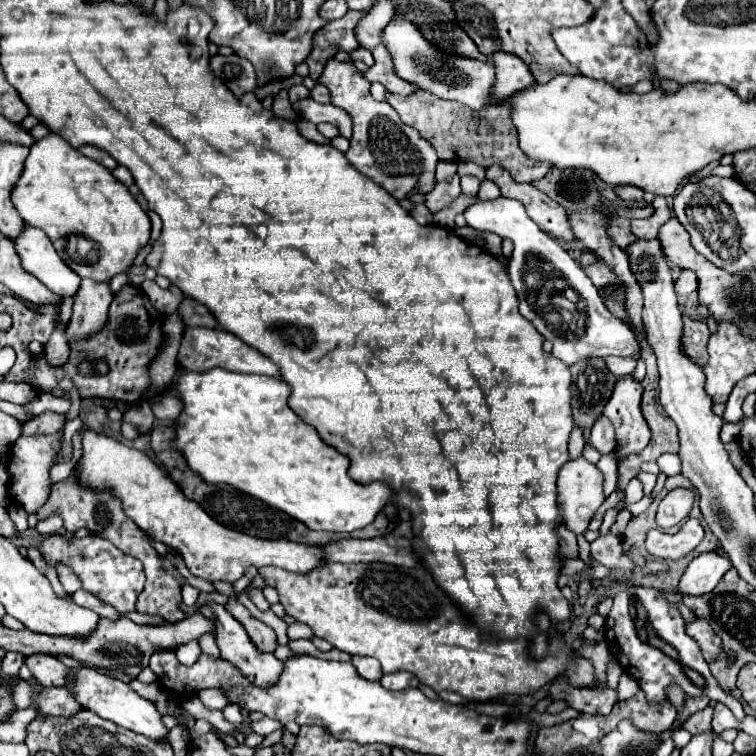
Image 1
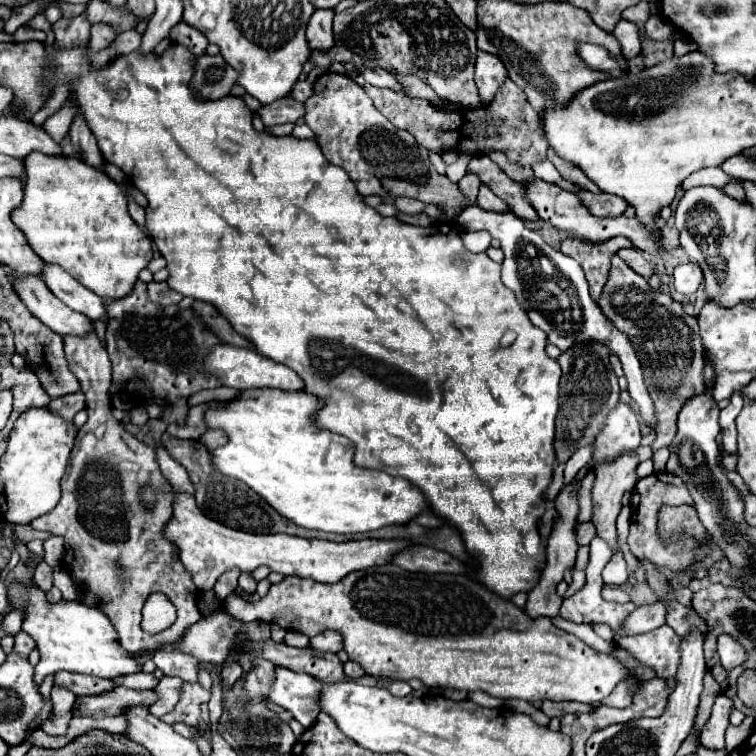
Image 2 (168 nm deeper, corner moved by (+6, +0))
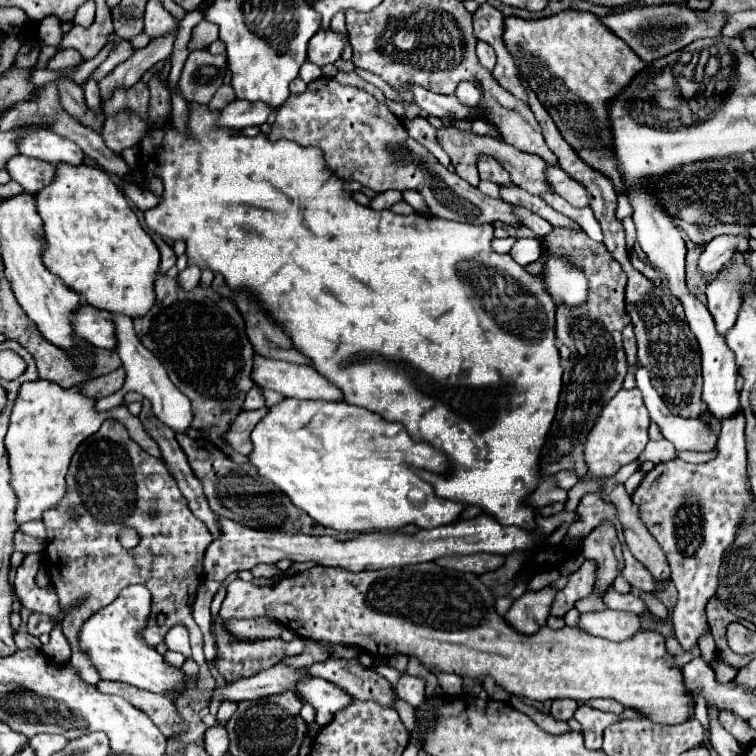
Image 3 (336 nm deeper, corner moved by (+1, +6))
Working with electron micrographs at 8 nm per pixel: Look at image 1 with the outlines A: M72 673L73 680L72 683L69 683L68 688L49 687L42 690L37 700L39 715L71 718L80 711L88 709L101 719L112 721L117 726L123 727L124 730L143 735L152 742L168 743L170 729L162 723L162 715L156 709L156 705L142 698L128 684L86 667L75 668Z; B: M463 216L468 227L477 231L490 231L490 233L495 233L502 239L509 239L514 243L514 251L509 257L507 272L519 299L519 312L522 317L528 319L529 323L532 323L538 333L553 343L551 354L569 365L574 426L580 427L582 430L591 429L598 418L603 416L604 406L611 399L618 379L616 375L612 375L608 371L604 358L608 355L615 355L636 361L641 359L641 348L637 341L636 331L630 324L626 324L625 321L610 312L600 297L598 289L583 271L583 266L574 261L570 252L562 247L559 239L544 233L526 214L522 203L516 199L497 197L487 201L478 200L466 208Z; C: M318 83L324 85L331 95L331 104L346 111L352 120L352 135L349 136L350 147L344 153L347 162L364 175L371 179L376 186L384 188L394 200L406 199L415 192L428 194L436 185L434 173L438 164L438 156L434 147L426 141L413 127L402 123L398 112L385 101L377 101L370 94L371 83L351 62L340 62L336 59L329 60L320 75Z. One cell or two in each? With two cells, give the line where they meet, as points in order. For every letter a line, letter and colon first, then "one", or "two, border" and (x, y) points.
A: two, border (66, 688), (74, 693), (75, 698), (85, 708)
B: two, border (603, 358), (590, 357), (578, 360), (569, 366)
C: one

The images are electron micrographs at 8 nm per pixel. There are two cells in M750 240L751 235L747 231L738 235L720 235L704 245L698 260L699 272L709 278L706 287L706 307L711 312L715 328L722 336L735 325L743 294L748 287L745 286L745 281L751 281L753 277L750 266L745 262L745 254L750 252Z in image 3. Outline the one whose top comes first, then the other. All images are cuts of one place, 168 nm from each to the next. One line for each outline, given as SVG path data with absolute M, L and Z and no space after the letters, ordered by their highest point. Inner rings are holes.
M749 232L736 234L725 234L715 237L704 245L699 257L698 270L704 277L712 277L720 271L725 264L731 262L736 253L750 252L751 235Z
M736 253L731 262L725 264L725 266L716 272L716 274L709 277L706 289L706 297L709 311L715 322L715 328L722 336L727 334L727 330L731 329L735 325L740 305L742 303L743 294L748 285L745 286L747 279L752 279L753 272L751 272L750 266L746 265L744 253Z

